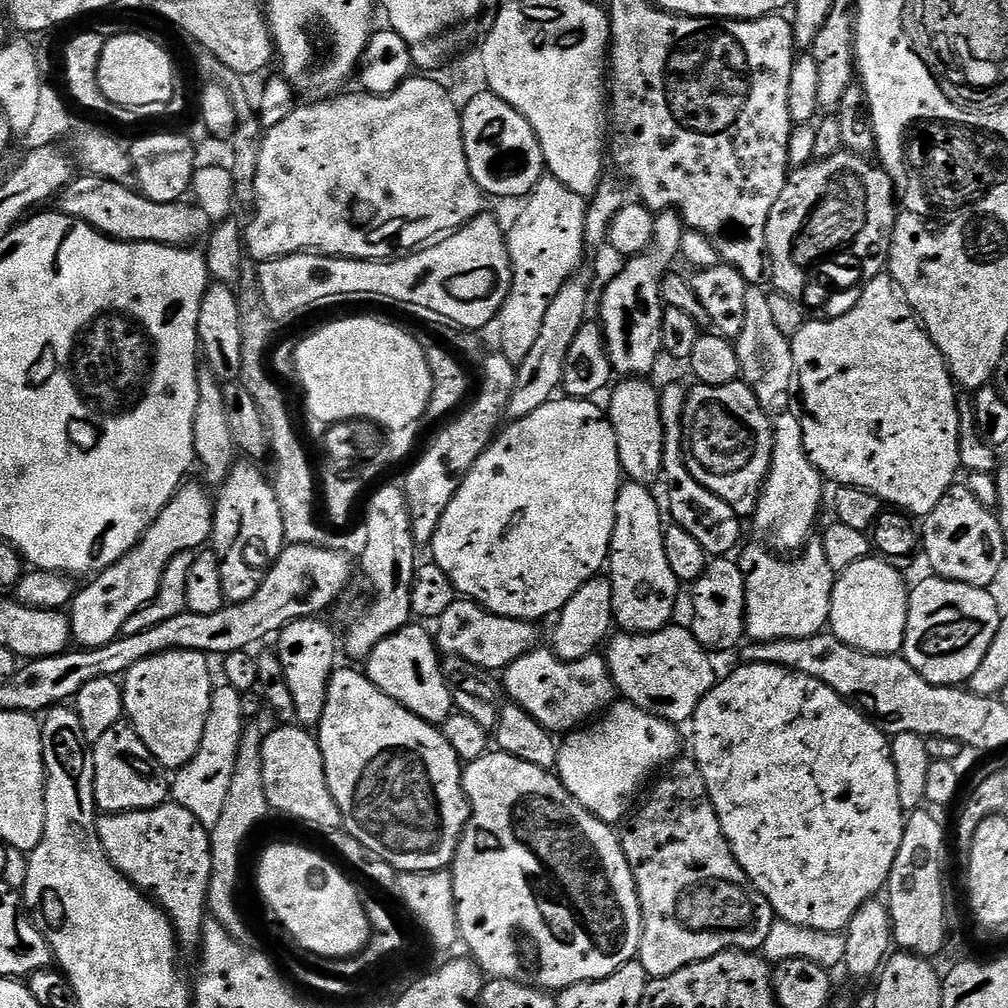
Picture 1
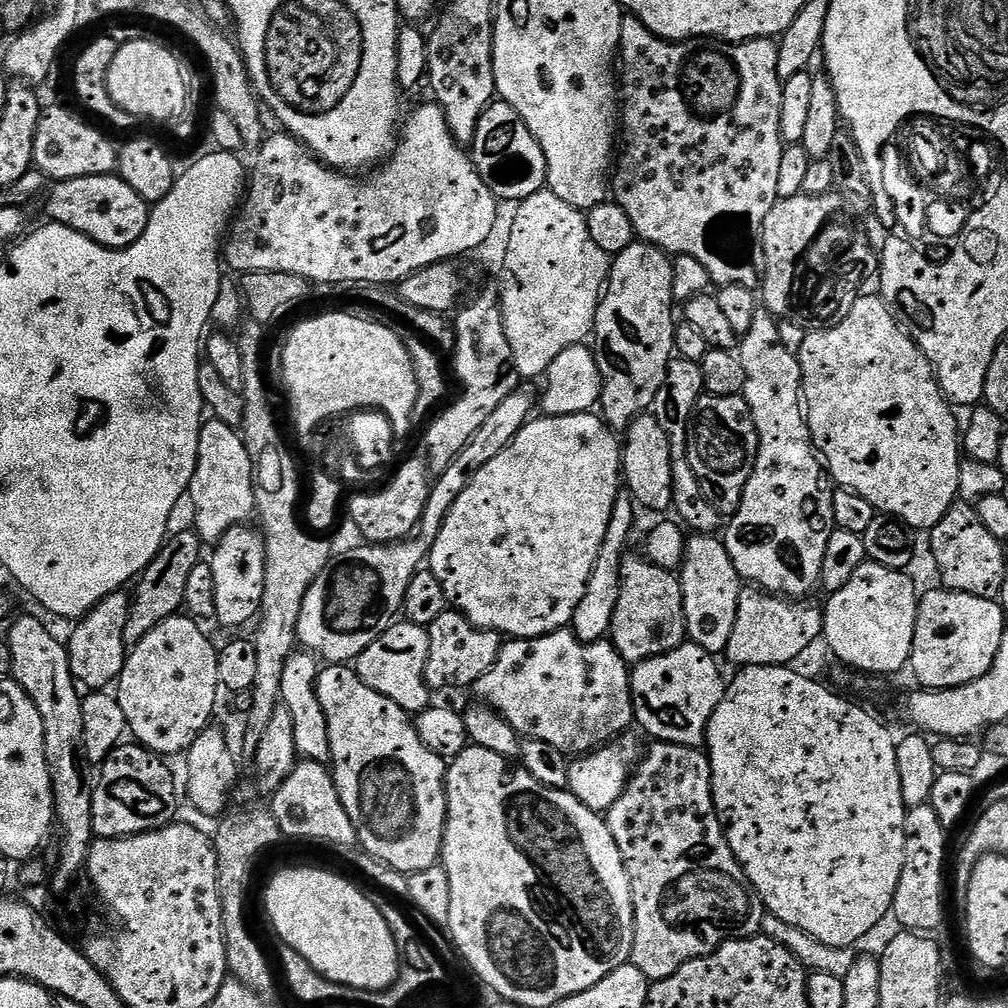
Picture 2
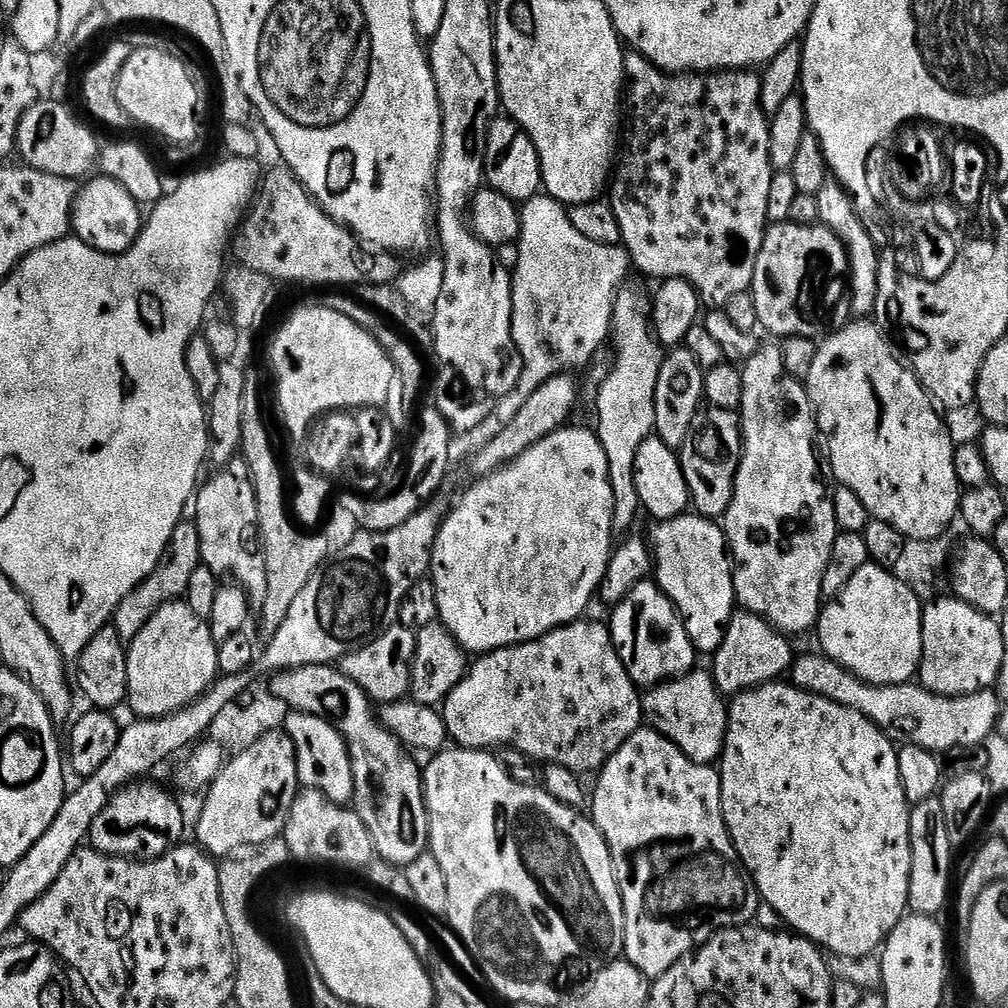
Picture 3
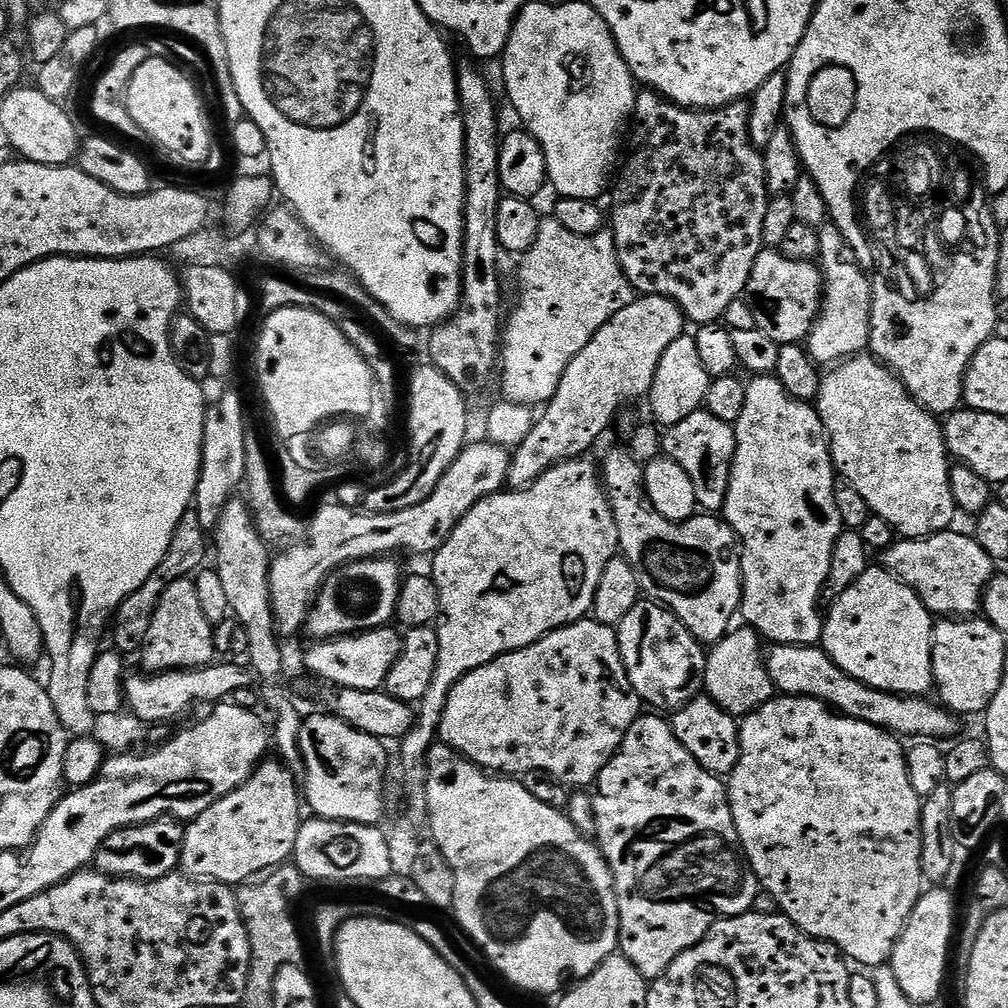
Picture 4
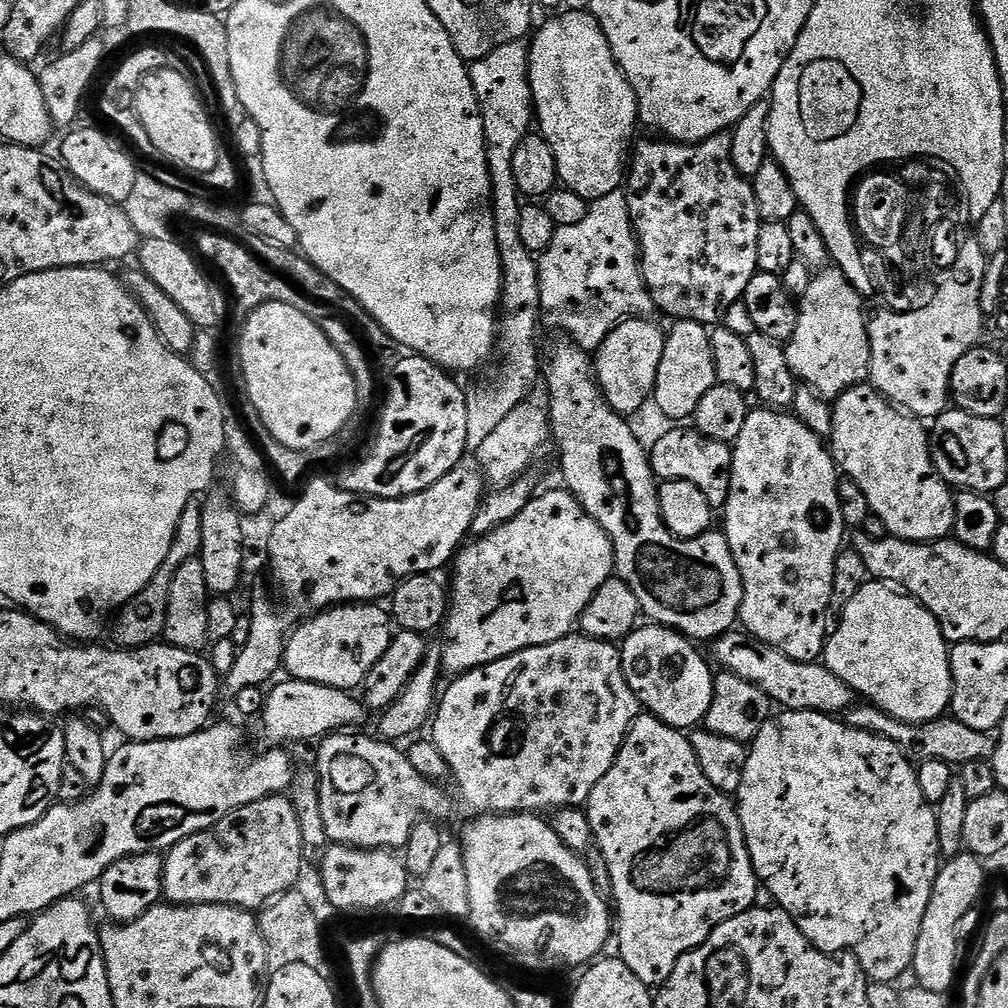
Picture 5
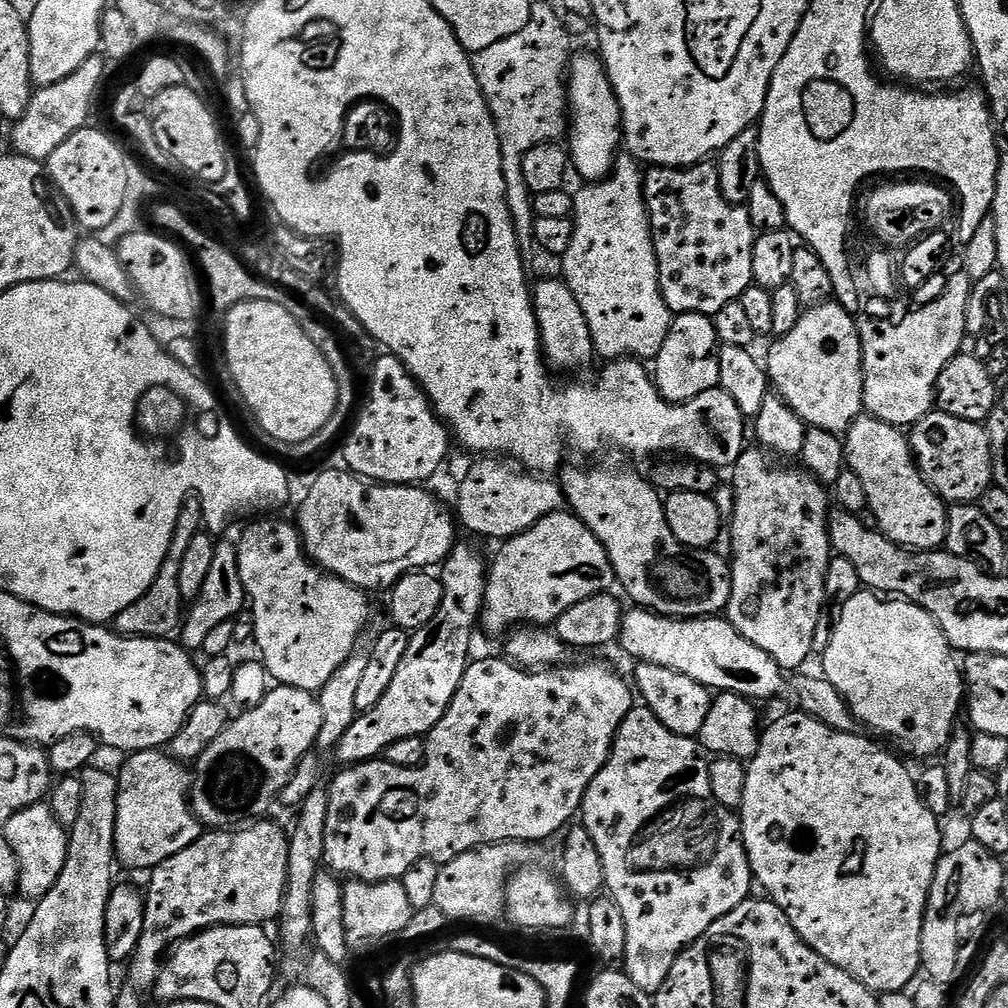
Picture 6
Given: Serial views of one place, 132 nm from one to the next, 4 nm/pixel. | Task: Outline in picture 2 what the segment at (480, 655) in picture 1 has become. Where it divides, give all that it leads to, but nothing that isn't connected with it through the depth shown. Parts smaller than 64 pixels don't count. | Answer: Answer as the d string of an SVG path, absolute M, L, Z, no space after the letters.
M449 610L442 613L439 618L434 618L432 624L427 625L428 629L428 653L426 654L426 682L429 689L436 688L468 688L471 689L475 685L478 678L482 678L482 674L486 674L486 670L490 670L490 666L494 666L494 662L500 653L500 645L502 637L499 632L491 632L485 628L474 626L470 622L470 618L466 618L460 612Z

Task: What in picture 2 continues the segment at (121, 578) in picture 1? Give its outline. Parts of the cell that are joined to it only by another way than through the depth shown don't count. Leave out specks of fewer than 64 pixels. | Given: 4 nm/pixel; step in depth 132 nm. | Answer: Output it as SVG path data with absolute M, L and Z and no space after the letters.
M124 590L102 598L98 606L94 606L85 616L80 617L73 627L77 628L73 630L72 637L66 640L70 670L83 687L85 684L85 689L104 690L119 680L126 655L124 635L129 603L129 593Z

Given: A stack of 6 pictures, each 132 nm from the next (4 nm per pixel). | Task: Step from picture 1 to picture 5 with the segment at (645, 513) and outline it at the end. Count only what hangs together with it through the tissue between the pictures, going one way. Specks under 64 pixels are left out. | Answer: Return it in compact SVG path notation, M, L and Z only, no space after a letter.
M644 622L633 628L619 645L620 665L624 671L624 677L630 690L638 698L641 709L645 713L657 716L663 724L669 724L671 728L692 730L703 725L710 708L714 668L707 659L704 661L700 657L700 652L695 647L699 648L689 637L655 622Z

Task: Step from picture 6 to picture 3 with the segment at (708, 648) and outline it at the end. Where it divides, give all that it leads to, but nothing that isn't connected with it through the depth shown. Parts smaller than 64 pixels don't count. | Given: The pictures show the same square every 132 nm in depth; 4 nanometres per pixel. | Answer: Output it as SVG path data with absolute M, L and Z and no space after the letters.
M797 655L795 657L790 669L791 683L804 692L813 692L816 696L826 698L838 706L846 706L850 710L862 714L867 720L874 722L880 729L887 732L893 741L899 742L901 745L913 744L937 754L948 754L953 750L974 746L975 744L983 745L988 737L997 731L1001 711L1000 698L995 691L985 690L969 696L939 696L937 692L929 692L927 688L916 682L867 684L862 678L858 678L853 672L846 670L841 664L834 662L828 656L815 655Z

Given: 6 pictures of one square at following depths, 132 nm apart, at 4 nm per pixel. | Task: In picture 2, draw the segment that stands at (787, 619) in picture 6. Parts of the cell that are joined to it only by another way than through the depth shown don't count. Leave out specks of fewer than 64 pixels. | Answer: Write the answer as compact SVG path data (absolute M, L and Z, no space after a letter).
M757 307L750 330L746 330L746 334L738 340L738 355L742 370L746 370L746 386L742 395L750 406L760 445L738 510L727 521L722 539L741 581L777 596L804 598L812 587L815 589L819 585L826 542L830 542L830 534L834 530L834 510L832 492L820 481L822 460L812 443L806 412L802 407L804 375L800 369L800 357L786 350L786 345L778 335L779 325L780 320L767 308Z

